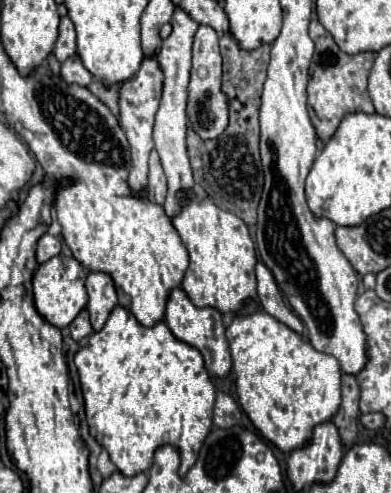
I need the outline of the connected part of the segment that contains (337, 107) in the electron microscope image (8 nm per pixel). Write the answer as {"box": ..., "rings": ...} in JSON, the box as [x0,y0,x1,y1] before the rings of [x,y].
{"box":[308,18,374,142],"rings":[[[316,18],[310,22],[310,38],[314,40],[316,50],[310,64],[310,80],[308,80],[308,114],[316,128],[318,138],[322,142],[328,142],[328,138],[336,134],[336,126],[340,126],[340,118],[344,118],[344,114],[354,112],[374,114],[374,106],[366,90],[366,80],[374,64],[374,54],[362,52],[350,56],[342,52],[332,40],[330,32],[326,32]]]}

